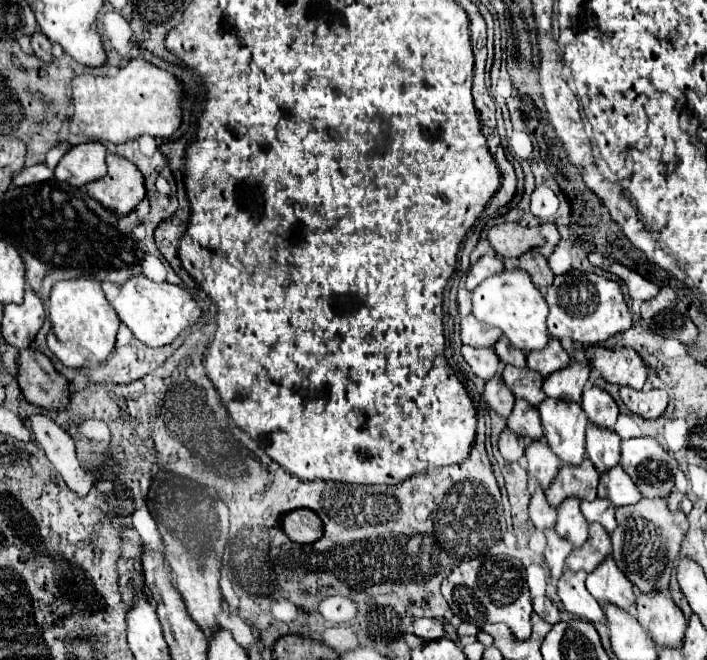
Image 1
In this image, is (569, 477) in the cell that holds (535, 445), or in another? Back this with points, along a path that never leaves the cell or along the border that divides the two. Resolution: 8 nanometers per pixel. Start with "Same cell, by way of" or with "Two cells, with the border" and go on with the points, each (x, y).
Two cells, with the border (545, 490), (547, 490), (550, 487), (552, 480), (555, 480), (556, 474), (558, 474), (559, 472), (561, 463)

